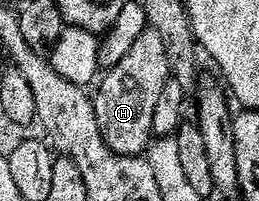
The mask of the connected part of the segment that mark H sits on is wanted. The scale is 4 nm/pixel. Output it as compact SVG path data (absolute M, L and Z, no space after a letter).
M147 29L134 43L134 48L115 67L107 70L99 82L100 90L94 93L96 118L102 131L102 139L119 157L139 157L147 154L154 140L154 107L158 107L158 95L172 77L172 66L168 63L166 43L158 31Z

